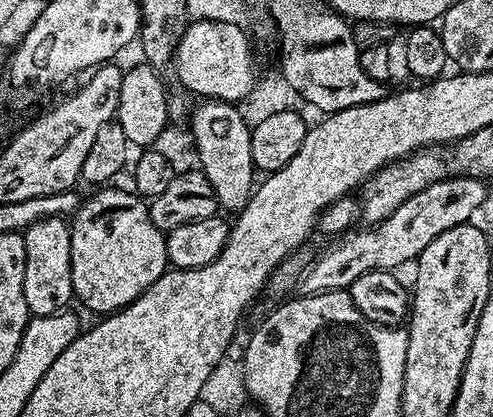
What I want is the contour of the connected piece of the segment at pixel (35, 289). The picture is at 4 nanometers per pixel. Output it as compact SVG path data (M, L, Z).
M47 217L23 230L26 247L26 271L22 291L26 295L26 307L31 316L54 315L69 308L73 300L70 279L70 235L69 222L62 217Z

